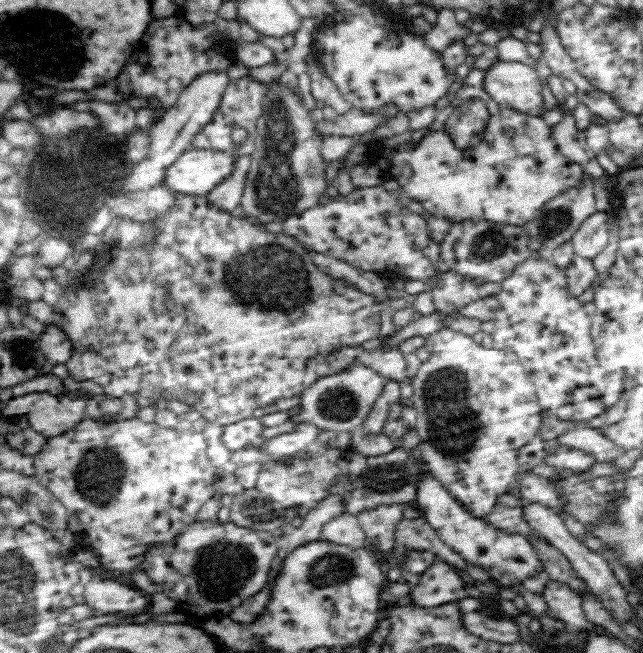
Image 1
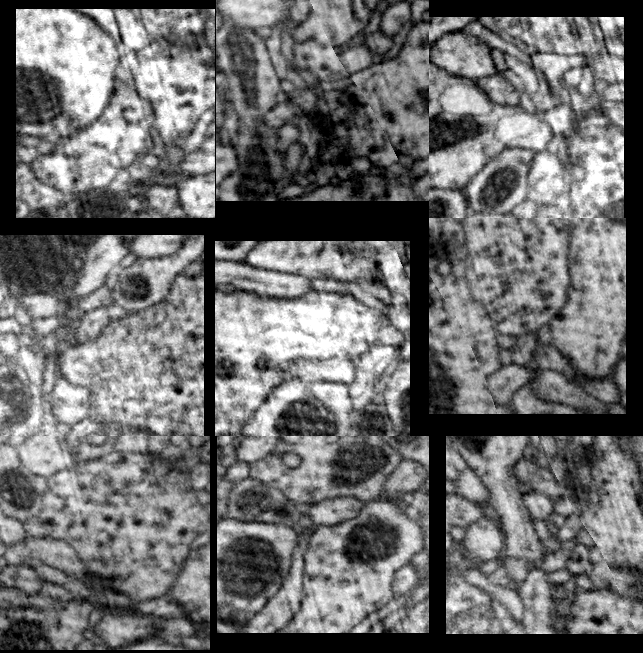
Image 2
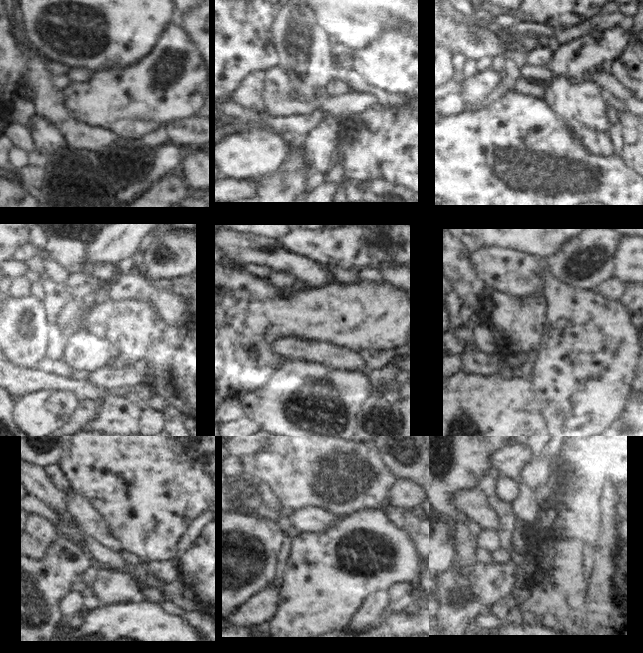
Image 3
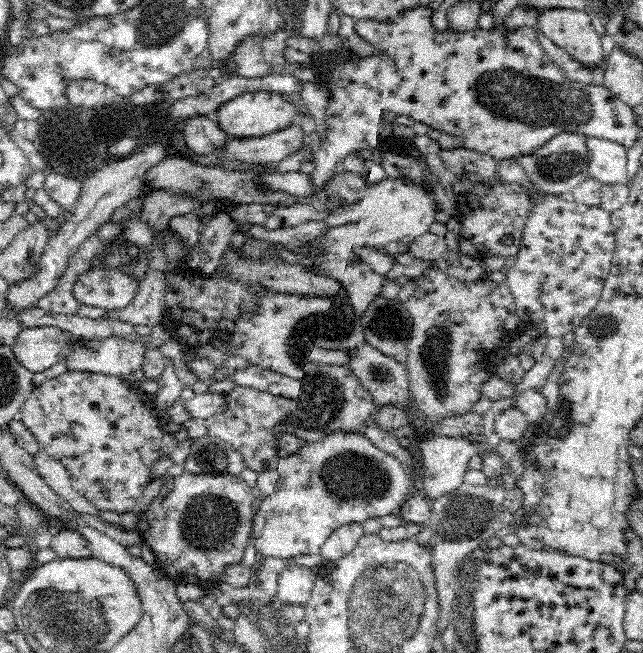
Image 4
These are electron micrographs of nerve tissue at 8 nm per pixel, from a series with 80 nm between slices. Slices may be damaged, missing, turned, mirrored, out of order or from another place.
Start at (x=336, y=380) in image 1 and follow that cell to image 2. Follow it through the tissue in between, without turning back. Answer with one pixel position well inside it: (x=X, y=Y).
(x=306, y=419)

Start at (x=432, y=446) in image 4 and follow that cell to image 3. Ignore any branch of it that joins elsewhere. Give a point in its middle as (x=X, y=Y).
(x=436, y=555)

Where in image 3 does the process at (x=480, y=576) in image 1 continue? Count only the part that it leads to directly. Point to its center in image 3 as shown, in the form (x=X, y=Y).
(x=425, y=533)

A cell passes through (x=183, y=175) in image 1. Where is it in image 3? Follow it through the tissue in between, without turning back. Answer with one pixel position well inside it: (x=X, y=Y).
(x=245, y=156)

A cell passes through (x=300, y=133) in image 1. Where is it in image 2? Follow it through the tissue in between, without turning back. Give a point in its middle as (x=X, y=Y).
(x=251, y=193)

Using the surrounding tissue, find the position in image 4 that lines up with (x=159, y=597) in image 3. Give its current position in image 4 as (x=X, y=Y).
(x=115, y=552)

